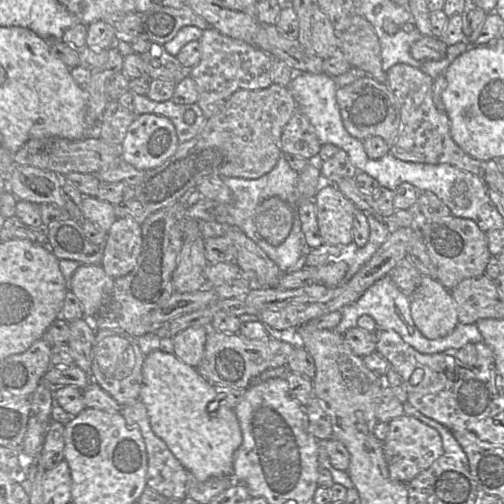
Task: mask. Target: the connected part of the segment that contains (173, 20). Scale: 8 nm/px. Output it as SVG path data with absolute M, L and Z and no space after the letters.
M188 5L178 8L155 7L138 14L141 19L142 33L152 43L160 45L171 41L178 31L185 26L195 26L202 31L209 27L208 23Z

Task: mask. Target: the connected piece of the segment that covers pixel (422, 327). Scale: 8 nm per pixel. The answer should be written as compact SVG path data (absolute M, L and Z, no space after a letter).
M426 275L410 296L410 311L415 326L428 339L447 336L459 323L450 290Z

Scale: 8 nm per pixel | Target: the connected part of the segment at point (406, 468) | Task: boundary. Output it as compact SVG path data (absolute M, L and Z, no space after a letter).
M403 414L388 424L389 432L382 444L389 475L394 481L407 484L444 454L438 431L417 418Z

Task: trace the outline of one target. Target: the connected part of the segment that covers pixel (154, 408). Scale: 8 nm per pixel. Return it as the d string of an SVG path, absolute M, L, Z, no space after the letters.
M160 350L145 356L142 367L140 400L146 406L153 432L162 439L179 462L199 481L212 477L233 478L233 459L242 444L242 431L235 411L216 392L196 368L184 363L174 353Z

